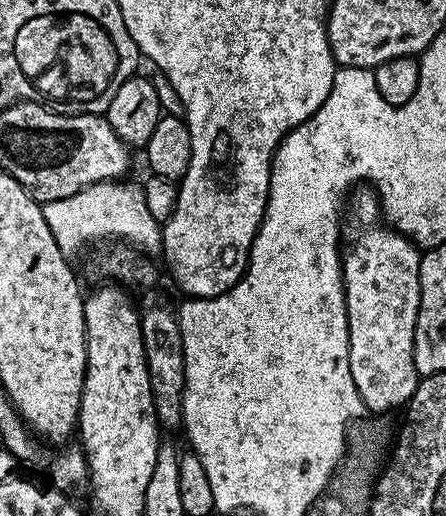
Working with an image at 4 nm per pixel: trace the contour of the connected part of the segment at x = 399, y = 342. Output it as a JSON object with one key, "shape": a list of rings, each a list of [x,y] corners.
{"shape":[[[390,226],[370,228],[351,246],[351,256],[342,261],[342,287],[346,290],[346,313],[350,335],[350,369],[352,382],[360,394],[365,411],[390,414],[393,408],[409,405],[420,379],[414,361],[414,335],[420,310],[420,248],[411,237]]]}

